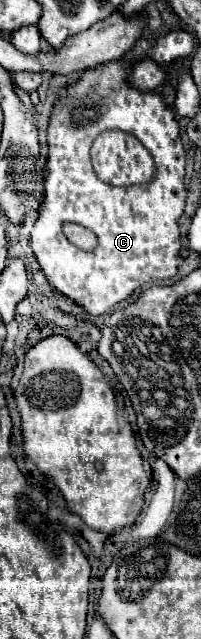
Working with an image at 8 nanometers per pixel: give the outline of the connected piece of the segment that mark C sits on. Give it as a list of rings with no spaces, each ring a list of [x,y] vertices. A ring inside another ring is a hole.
[[[112,60],[105,65],[86,71],[79,80],[67,88],[69,94],[53,108],[51,122],[47,128],[49,154],[47,154],[45,200],[31,232],[33,254],[49,284],[61,294],[75,300],[93,316],[109,312],[115,304],[123,302],[145,282],[165,280],[177,274],[179,250],[181,250],[181,234],[177,220],[185,208],[185,184],[183,184],[185,148],[181,144],[179,126],[173,112],[163,104],[159,94],[131,88],[131,84],[127,82],[127,74],[131,72],[131,66],[127,66],[123,60]],[[109,128],[119,128],[131,136],[137,136],[141,144],[151,152],[157,172],[147,184],[113,188],[97,178],[91,166],[89,148],[95,136]],[[63,220],[77,222],[93,230],[99,238],[97,248],[93,252],[83,252],[77,246],[73,246],[61,232]]]

